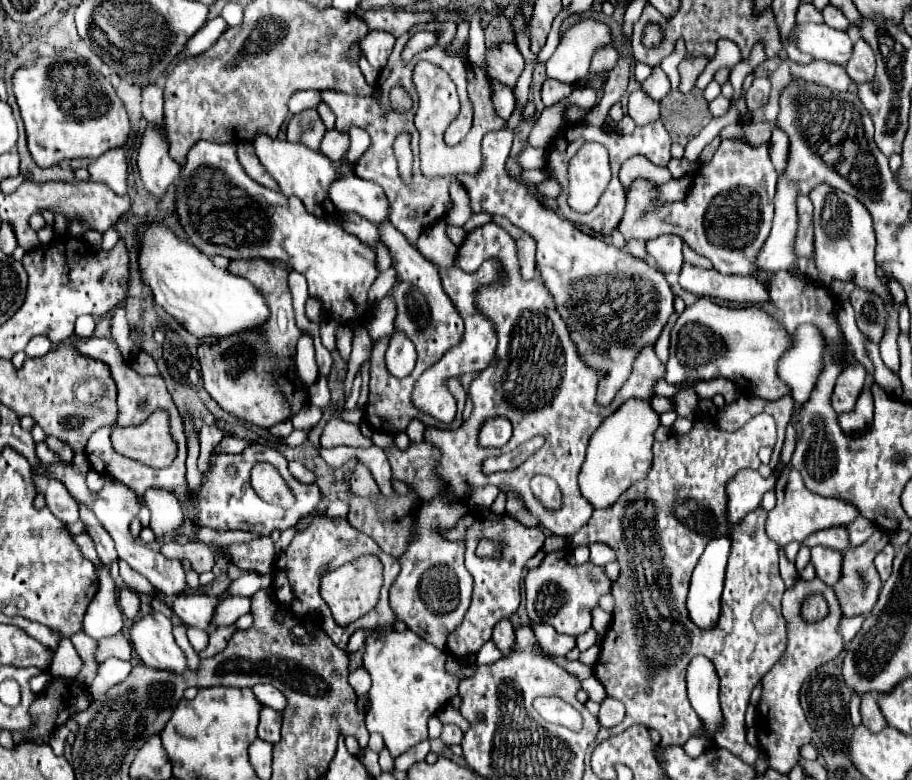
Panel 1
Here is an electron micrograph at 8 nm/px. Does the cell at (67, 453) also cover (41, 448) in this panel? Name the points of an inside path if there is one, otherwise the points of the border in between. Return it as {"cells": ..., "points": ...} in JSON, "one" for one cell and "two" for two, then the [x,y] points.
{"cells":"two","points":[[46,442],[48,447],[51,448],[54,452],[58,453],[58,455],[60,455],[60,457],[63,460],[72,460]]}

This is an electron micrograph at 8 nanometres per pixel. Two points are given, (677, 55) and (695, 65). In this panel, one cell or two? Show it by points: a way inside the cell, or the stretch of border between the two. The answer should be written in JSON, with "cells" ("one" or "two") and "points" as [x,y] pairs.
{"cells":"two","points":[[678,91],[678,85],[680,85],[678,65],[687,56]]}

